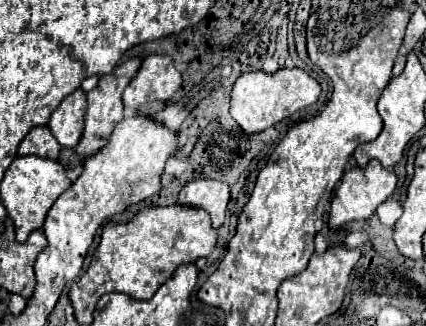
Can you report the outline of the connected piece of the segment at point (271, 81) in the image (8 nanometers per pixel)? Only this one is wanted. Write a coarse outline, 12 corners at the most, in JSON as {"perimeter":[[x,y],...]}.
{"perimeter":[[299,68],[245,72],[231,116],[255,134],[317,102]]}

